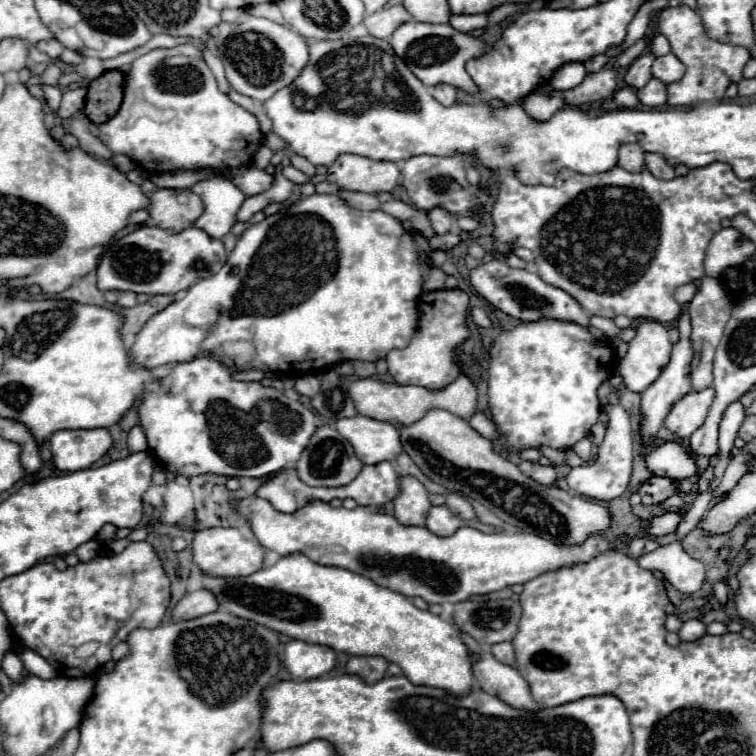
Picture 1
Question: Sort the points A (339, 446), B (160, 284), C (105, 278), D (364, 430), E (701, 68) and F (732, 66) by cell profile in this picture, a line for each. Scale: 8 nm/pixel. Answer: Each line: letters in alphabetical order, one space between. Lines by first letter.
A
B C
D
E F

